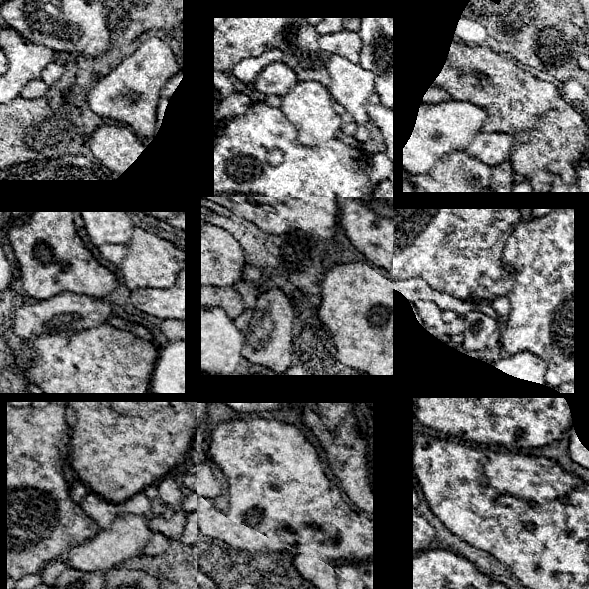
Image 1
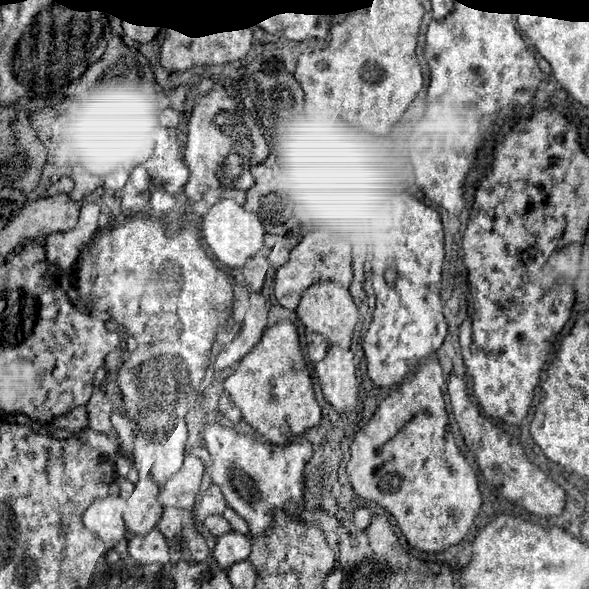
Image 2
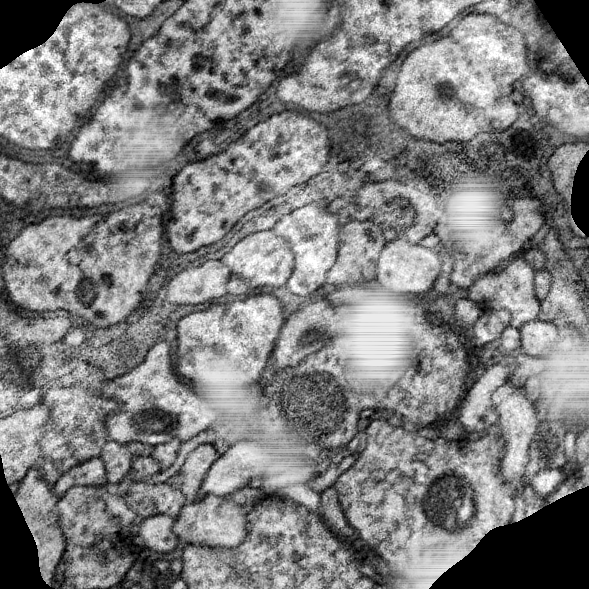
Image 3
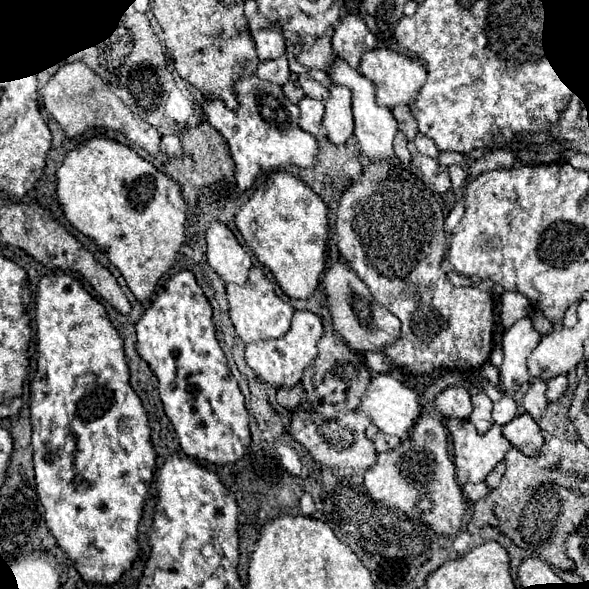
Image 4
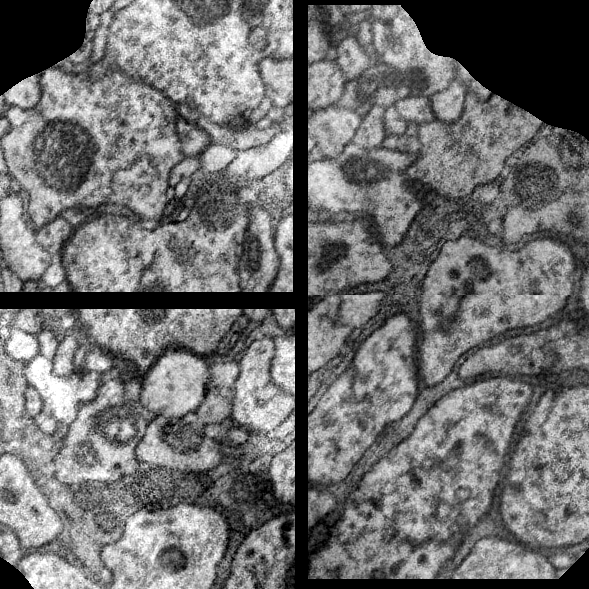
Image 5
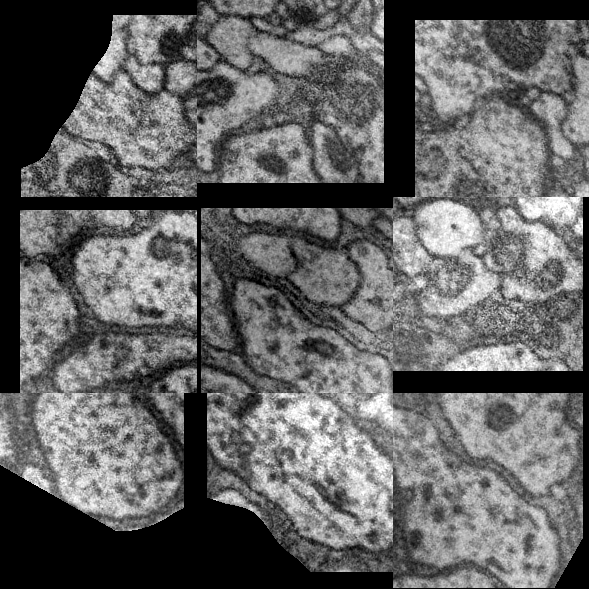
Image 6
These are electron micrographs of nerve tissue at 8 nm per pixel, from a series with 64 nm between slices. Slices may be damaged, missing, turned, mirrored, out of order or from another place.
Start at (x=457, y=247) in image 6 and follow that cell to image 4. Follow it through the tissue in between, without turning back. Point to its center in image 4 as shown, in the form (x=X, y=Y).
(x=392, y=406)

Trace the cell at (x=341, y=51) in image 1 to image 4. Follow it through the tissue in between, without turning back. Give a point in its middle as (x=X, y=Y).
(x=311, y=111)

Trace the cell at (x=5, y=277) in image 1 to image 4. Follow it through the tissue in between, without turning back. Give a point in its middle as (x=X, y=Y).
(x=263, y=133)

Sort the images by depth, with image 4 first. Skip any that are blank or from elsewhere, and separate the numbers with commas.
4, 3, 2, 6, 5, 1

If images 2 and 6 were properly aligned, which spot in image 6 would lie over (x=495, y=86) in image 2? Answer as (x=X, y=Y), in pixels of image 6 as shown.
(x=432, y=521)

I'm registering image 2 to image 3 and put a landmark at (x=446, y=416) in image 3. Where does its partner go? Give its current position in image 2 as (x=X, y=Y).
(x=83, y=274)

